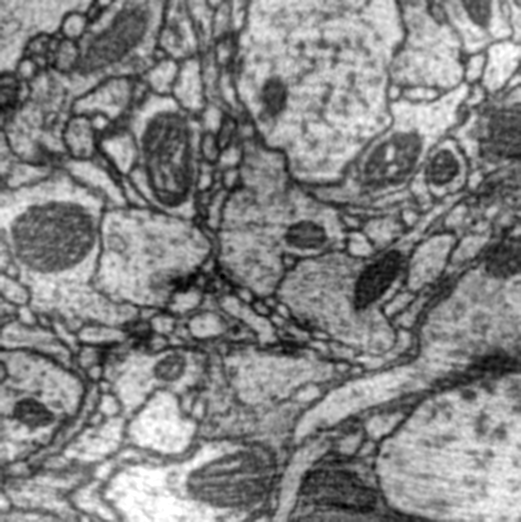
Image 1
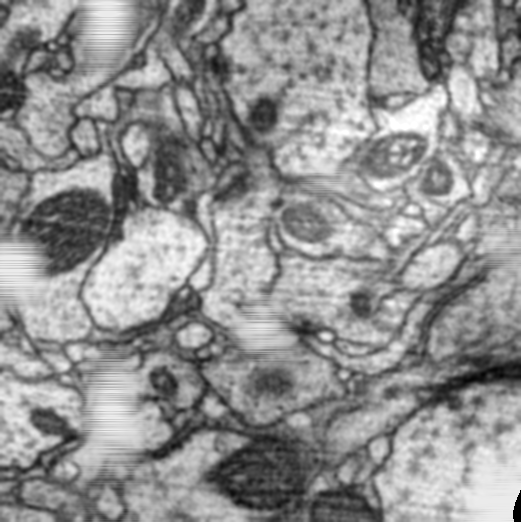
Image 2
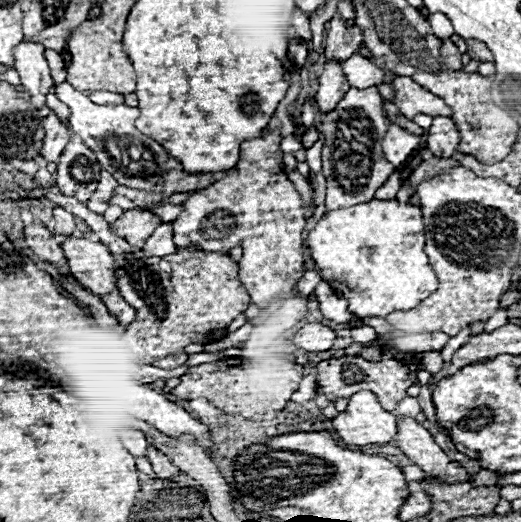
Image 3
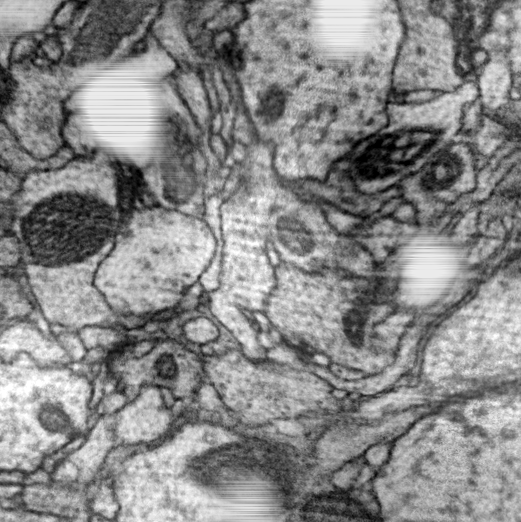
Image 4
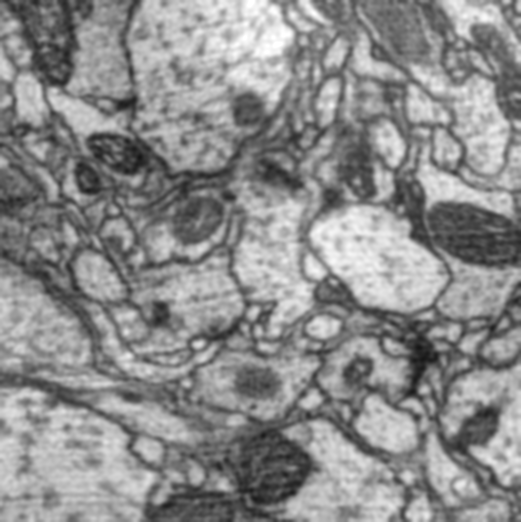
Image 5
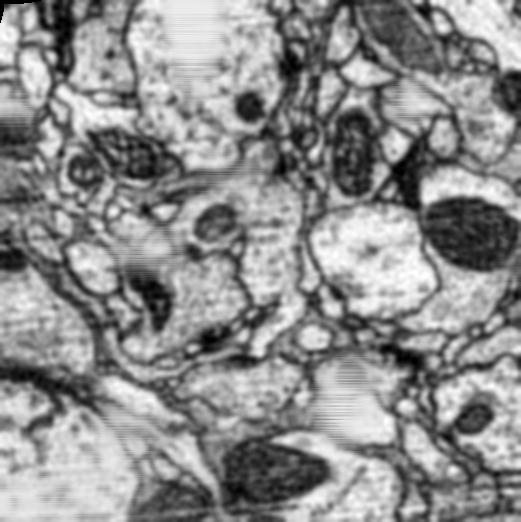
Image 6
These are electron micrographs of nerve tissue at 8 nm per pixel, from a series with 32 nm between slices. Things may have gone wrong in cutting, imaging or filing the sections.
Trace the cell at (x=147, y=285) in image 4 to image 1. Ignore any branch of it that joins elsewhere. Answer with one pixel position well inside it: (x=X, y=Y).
(x=149, y=253)

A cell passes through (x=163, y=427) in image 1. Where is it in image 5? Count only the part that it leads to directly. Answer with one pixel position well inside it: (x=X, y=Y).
(x=380, y=426)

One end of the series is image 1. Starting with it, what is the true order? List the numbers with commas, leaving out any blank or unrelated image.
1, 3, 6, 4, 2, 5

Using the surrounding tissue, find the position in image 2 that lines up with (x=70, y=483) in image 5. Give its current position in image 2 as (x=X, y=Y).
(x=428, y=495)

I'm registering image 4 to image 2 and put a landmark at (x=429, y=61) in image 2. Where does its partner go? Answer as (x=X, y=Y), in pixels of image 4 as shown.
(x=464, y=60)

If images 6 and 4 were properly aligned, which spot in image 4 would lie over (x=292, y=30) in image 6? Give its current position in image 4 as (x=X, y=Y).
(x=227, y=19)

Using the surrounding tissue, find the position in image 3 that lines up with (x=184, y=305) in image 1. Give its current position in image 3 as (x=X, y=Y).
(x=339, y=314)

